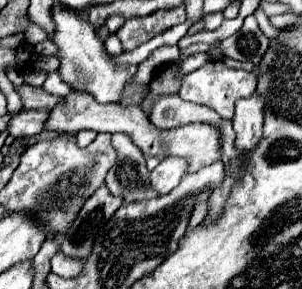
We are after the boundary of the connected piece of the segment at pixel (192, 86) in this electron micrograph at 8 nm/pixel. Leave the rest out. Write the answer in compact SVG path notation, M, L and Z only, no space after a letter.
M214 62L214 64L206 64L206 66L186 74L184 80L182 80L182 88L180 88L178 96L182 100L194 102L194 104L206 104L214 112L218 112L222 118L232 118L236 100L248 98L254 92L256 92L256 76L254 76L254 72L232 70L232 68L226 68L222 62Z

